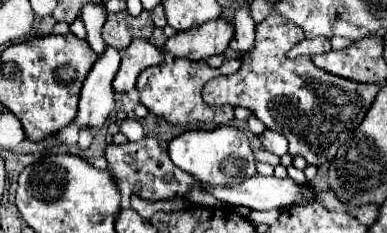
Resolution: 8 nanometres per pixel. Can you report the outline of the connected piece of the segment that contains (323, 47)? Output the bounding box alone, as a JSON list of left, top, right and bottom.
[288,38,332,58]

